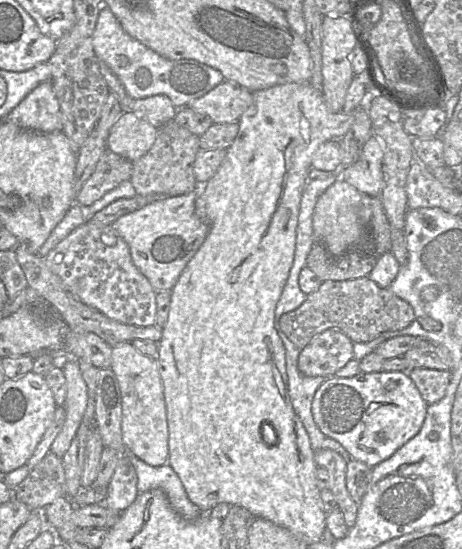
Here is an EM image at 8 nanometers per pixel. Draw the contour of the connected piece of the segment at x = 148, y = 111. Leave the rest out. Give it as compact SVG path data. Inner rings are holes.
M98 60L98 66L110 92L117 97L123 112L133 112L145 118L156 129L174 120L177 108L167 96L155 95L143 99L133 99L127 94L117 76L103 61Z

